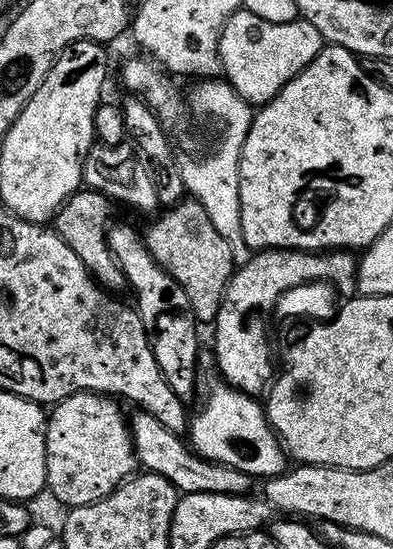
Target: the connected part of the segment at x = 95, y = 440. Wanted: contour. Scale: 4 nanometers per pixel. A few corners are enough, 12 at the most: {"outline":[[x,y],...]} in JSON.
{"outline":[[80,391],[48,412],[45,482],[66,508],[138,470],[116,398]]}

